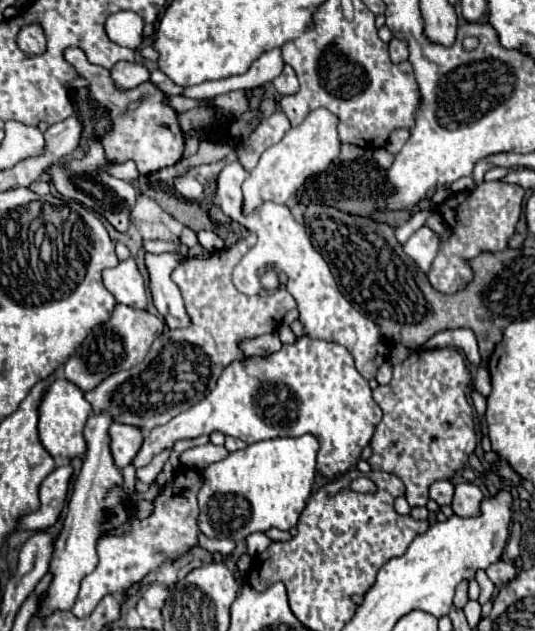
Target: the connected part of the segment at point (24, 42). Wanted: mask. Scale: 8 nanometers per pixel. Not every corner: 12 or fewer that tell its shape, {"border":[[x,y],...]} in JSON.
{"border":[[39,25],[20,31],[18,46],[37,55],[46,48],[46,38]]}

